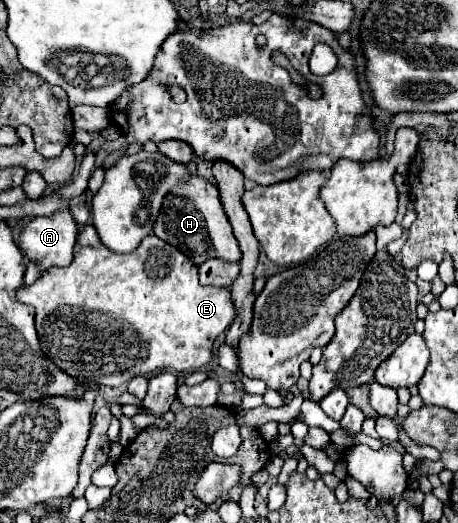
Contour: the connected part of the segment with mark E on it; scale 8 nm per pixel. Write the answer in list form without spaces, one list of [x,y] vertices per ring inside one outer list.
[[[93,224],[81,228],[71,266],[49,268],[35,284],[23,284],[17,290],[17,300],[35,308],[35,328],[43,354],[65,374],[89,386],[121,386],[133,376],[169,368],[181,374],[191,372],[191,368],[197,370],[211,362],[215,338],[235,316],[231,292],[227,288],[201,286],[197,266],[171,244],[149,234],[135,252],[113,254],[97,238]]]

